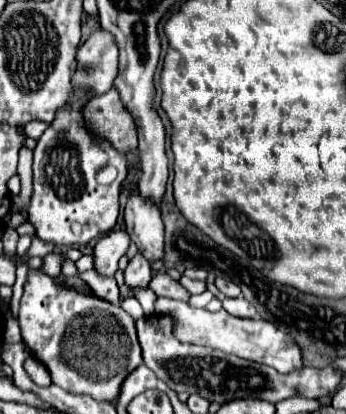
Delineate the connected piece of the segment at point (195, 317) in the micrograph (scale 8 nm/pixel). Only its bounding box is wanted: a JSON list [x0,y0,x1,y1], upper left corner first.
[155,297,303,373]

